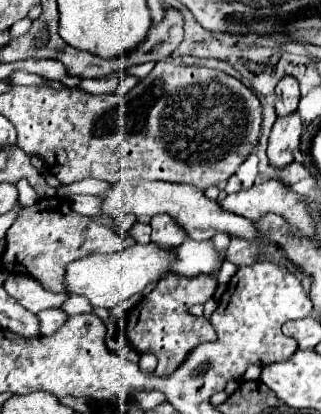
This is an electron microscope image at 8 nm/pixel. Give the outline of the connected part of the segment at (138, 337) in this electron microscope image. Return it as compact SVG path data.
M169 273L151 289L151 293L141 299L136 309L128 313L124 328L126 337L139 353L155 353L159 357L159 367L155 369L157 375L169 375L171 371L175 371L175 367L179 367L179 363L183 363L183 359L195 345L215 339L211 323L205 317L195 317L189 313L189 307L205 304L215 293L215 287L217 281L207 275L183 277Z

